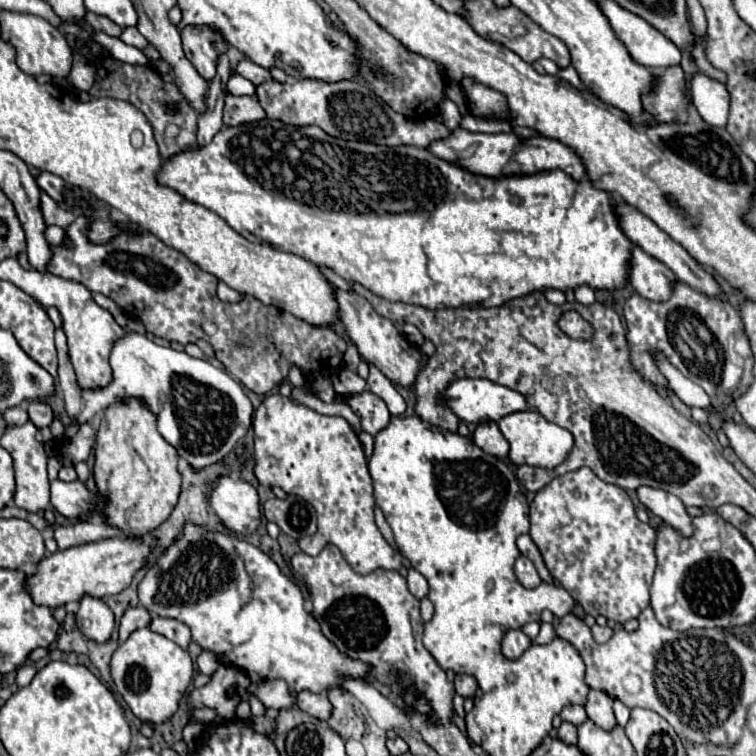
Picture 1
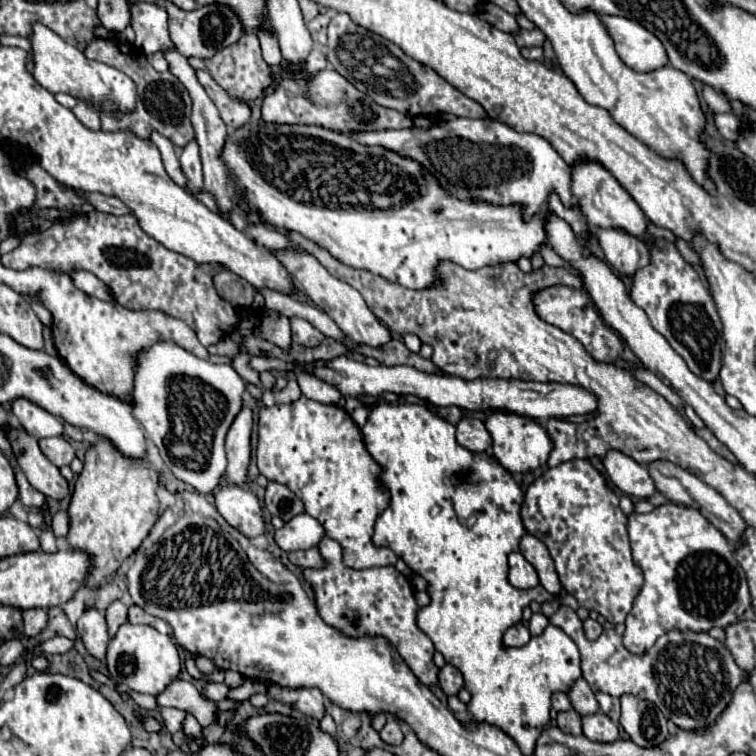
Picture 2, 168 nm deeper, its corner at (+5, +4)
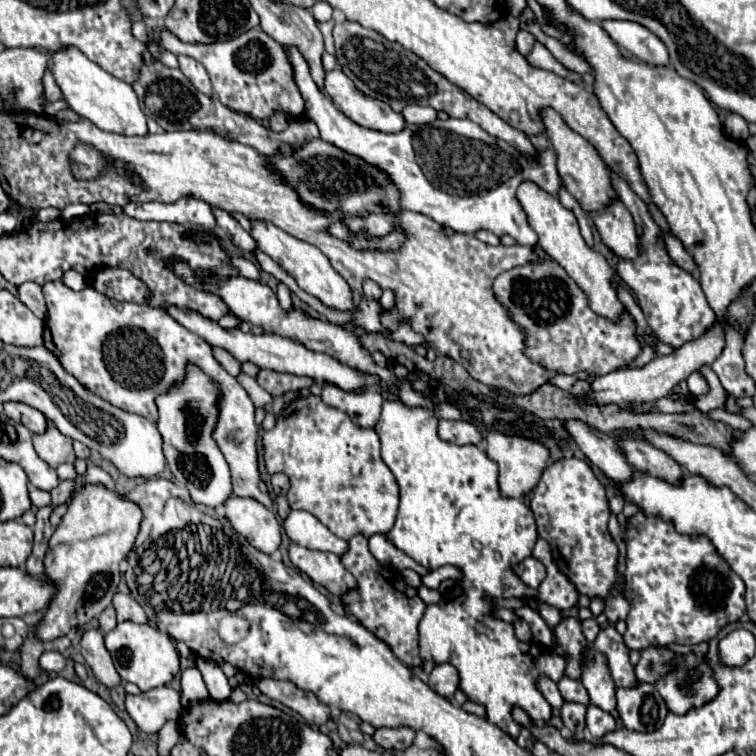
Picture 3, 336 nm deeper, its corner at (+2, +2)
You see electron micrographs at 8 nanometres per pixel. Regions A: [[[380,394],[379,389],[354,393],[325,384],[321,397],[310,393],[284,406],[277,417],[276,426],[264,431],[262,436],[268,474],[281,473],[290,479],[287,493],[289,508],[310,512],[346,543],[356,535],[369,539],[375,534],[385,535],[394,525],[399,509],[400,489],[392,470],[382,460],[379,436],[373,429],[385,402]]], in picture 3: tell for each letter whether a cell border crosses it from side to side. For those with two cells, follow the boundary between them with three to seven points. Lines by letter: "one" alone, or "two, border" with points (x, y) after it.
A: two, border (321, 396), (324, 402), (344, 411), (355, 423), (363, 427), (372, 428)

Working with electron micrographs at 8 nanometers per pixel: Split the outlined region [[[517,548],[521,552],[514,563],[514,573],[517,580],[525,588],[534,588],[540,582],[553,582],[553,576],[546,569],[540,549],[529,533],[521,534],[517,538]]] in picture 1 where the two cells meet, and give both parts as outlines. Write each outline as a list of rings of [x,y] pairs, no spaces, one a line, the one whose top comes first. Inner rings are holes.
[[[529,533],[521,534],[521,536],[517,538],[517,548],[521,552],[521,555],[526,556],[526,558],[534,563],[534,567],[536,571],[538,571],[542,581],[553,582],[553,576],[550,575],[550,572],[546,569],[540,549],[534,541],[532,541],[532,537],[530,537]]]
[[[518,555],[518,559],[515,560],[514,573],[517,576],[517,580],[525,588],[534,588],[540,582],[543,582],[534,567],[534,563],[523,555]]]

